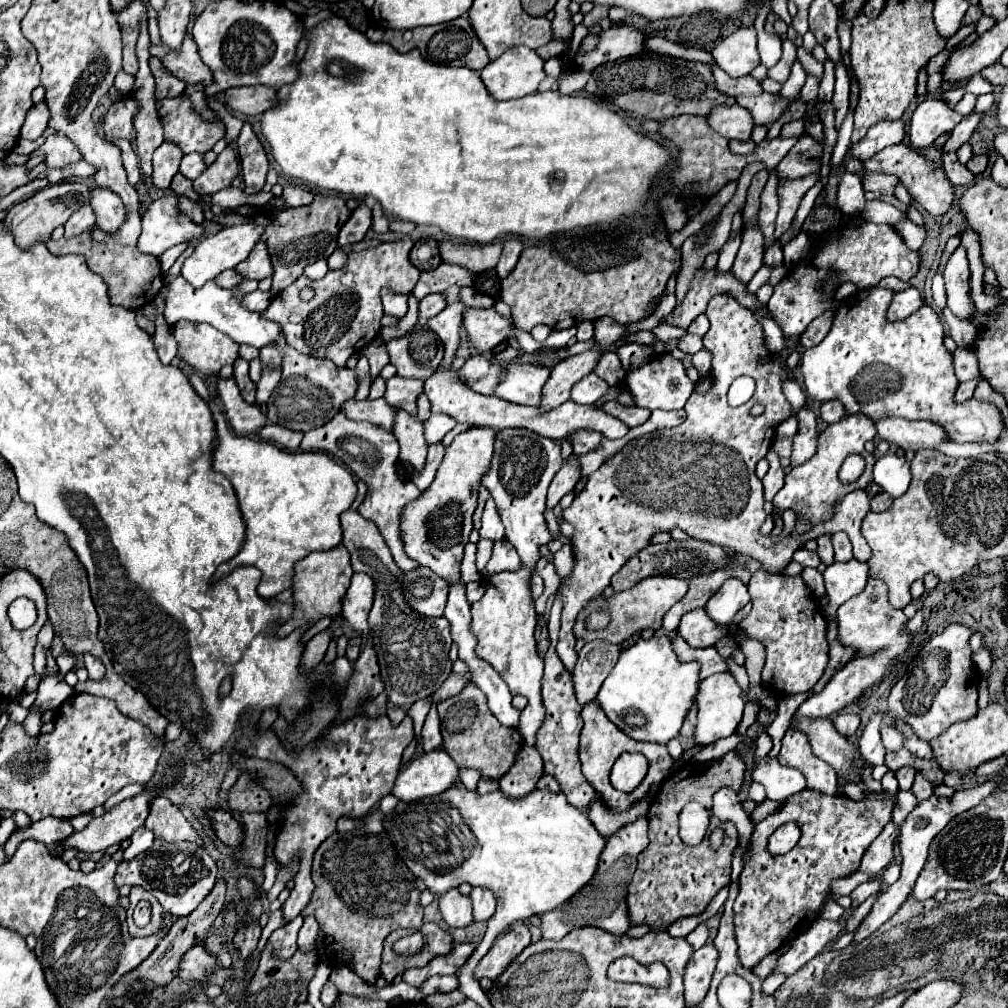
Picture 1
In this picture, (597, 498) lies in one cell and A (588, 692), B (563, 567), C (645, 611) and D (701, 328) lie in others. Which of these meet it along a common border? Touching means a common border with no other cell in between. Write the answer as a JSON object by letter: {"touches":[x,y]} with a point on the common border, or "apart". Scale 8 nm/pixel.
{"A":{"touches":[575,663]},"B":{"touches":[573,561]},"C":{"touches":[579,612]},"D":{"touches":[709,322]}}

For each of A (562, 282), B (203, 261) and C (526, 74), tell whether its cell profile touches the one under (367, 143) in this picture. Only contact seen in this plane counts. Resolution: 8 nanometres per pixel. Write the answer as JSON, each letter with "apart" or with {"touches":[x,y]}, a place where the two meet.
{"A":{"touches":[572,230]},"B":"apart","C":{"touches":[502,99]}}

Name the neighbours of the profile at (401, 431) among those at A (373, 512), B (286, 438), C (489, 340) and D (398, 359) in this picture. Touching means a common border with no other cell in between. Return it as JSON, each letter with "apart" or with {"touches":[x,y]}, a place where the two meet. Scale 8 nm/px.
{"A":{"touches":[398,444]},"B":"apart","C":"apart","D":"apart"}

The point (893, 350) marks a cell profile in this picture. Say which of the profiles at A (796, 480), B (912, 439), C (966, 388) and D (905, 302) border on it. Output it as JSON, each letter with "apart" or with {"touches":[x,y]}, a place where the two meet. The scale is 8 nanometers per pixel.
{"A":{"touches":[862,414]},"B":{"touches":[915,420]},"C":{"touches":[957,400]},"D":{"touches":[900,319]}}

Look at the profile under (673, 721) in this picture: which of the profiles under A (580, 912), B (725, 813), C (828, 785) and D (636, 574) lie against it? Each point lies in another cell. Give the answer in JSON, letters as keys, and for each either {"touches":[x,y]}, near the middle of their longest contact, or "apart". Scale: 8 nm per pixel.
{"A":"apart","B":"apart","C":"apart","D":"apart"}

